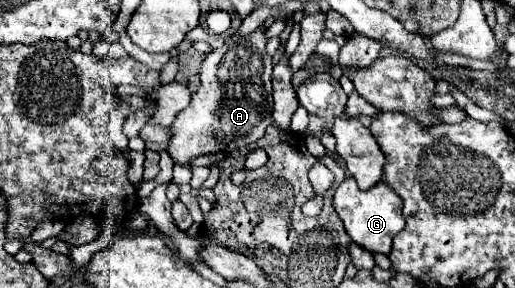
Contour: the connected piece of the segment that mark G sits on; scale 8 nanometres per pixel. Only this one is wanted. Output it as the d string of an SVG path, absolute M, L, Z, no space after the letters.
M345 178L333 196L335 210L345 224L349 238L371 254L389 254L393 238L405 228L405 218L401 214L401 198L385 184L379 182L369 190L359 190L353 178Z

